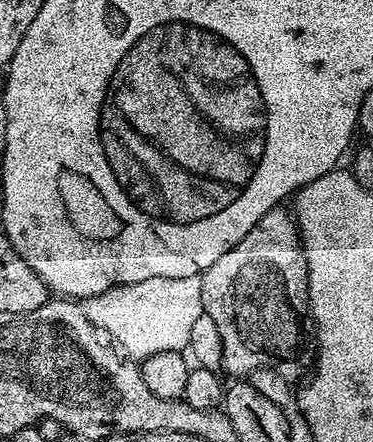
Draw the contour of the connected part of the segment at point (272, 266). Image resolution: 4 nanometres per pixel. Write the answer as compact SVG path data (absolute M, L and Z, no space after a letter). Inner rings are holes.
M286 207L269 210L213 266L202 273L203 311L217 322L221 334L223 364L235 378L247 378L259 368L273 368L295 378L302 368L310 369L317 355L313 340L303 333L299 316L287 301L283 276L306 281L307 262L303 258L299 225Z

